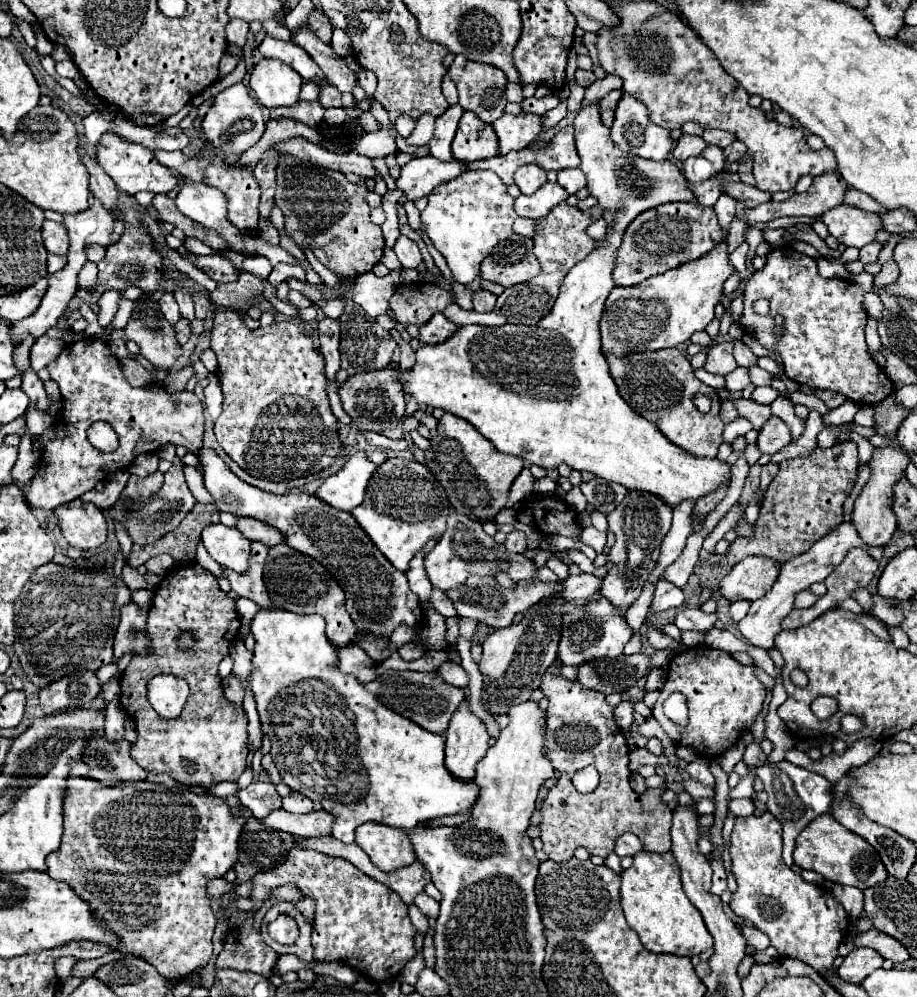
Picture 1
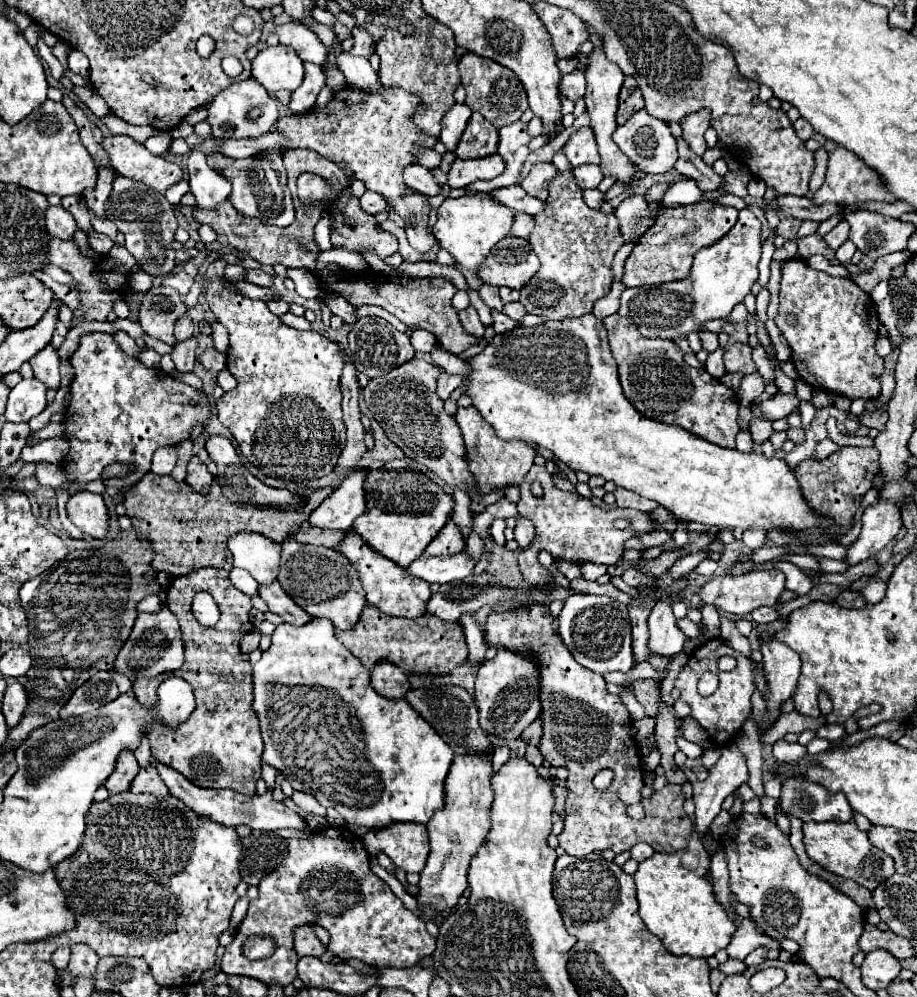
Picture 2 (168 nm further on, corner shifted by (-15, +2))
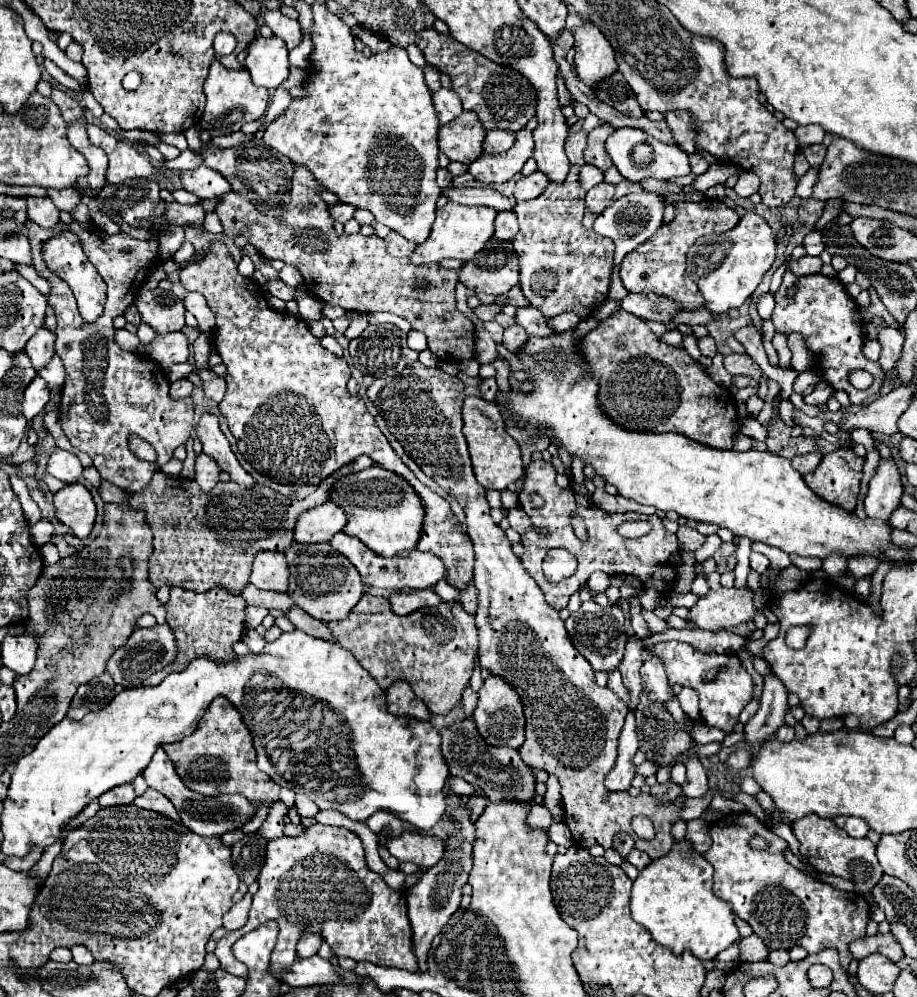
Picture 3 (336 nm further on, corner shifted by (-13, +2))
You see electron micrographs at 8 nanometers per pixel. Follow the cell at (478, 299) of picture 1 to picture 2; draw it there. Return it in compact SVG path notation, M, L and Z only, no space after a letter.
M509 303L509 305L505 305L503 313L507 313L507 317L511 317L515 321L521 321L527 315L527 311L525 311L525 307L521 303Z

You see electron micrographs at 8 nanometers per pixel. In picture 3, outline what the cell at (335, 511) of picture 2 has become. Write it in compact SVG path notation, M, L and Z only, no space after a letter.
M323 503L307 513L299 515L295 525L295 541L299 543L323 543L339 533L347 523L347 513L337 503Z

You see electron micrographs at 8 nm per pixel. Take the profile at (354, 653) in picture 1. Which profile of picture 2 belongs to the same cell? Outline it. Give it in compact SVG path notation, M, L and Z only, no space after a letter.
M381 661L371 669L371 685L387 699L405 699L407 691L411 689L407 675L387 661Z

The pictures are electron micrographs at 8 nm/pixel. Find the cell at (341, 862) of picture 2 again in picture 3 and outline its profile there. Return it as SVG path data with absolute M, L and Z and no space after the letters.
M315 823L299 837L283 835L269 841L267 861L257 881L259 891L253 895L247 923L227 933L215 947L215 957L227 973L247 977L247 967L233 957L231 945L253 931L257 923L269 919L279 923L279 939L269 963L269 975L275 979L281 979L281 973L291 967L297 958L297 939L307 933L323 935L337 957L419 971L419 961L413 953L413 931L407 919L405 893L387 887L381 875L367 869L361 839L349 829Z

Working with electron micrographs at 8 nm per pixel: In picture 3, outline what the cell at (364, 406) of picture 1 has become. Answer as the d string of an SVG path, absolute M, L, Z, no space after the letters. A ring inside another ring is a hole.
M419 361L407 365L399 375L375 379L367 389L367 397L379 409L383 419L387 421L389 431L401 443L405 453L421 467L421 471L431 477L443 491L447 491L465 511L467 515L467 533L475 545L475 587L479 589L479 609L475 613L477 631L479 631L479 659L481 667L487 667L493 675L503 677L511 683L511 687L519 693L527 717L525 729L525 743L521 745L519 753L521 759L533 769L545 769L547 773L555 773L561 783L561 797L565 809L565 825L571 829L573 841L577 847L593 847L595 843L611 849L613 835L619 831L627 831L635 839L635 847L651 855L651 859L659 859L671 851L675 839L671 835L671 827L677 819L681 819L685 797L677 797L675 801L663 803L657 801L653 795L639 795L631 797L627 791L609 791L603 785L605 775L613 769L617 759L617 739L627 715L627 707L623 701L607 687L599 687L595 683L595 671L589 667L585 657L569 643L569 635L563 627L563 621L545 599L537 583L525 573L521 567L519 557L511 551L511 543L505 537L503 529L491 519L491 507L485 499L485 487L481 487L473 475L471 459L467 453L467 441L461 433L461 405L463 405L463 383L455 377L445 373L439 367L425 367ZM647 815L655 827L655 839L647 841L633 833L629 827L631 817Z

